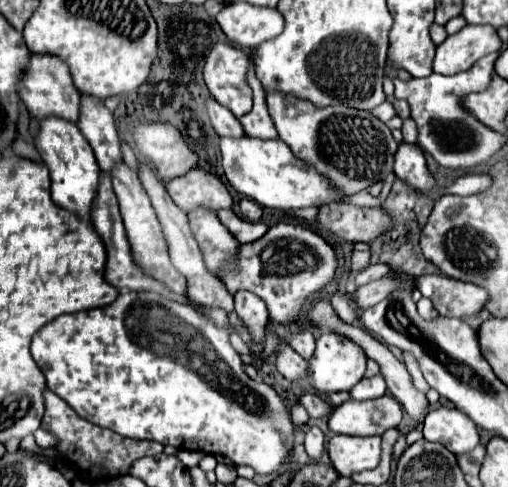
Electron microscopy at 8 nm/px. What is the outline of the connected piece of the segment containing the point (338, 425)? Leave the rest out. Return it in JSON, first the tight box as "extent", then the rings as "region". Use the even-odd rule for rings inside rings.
{"extent":[328,395,402,437],"region":[[[382,395],[370,401],[348,399],[342,405],[334,407],[328,427],[332,433],[352,435],[352,437],[370,437],[382,435],[386,429],[398,427],[402,421],[402,407],[392,395]]]}

